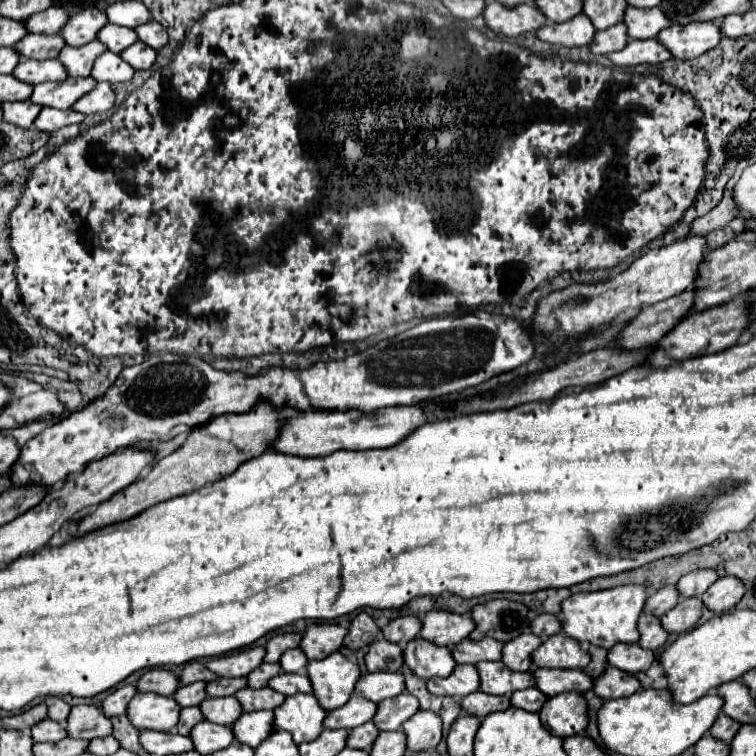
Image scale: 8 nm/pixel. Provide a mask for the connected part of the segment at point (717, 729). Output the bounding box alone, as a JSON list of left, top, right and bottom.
[710,713,740,743]

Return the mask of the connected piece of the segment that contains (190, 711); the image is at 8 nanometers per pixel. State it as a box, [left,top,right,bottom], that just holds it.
[176,707,204,735]

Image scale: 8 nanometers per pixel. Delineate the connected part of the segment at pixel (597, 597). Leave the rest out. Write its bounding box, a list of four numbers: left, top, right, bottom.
[560,585,646,649]

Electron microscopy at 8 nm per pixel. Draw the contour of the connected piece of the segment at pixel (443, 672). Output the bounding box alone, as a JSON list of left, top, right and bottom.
[404,637,456,679]

